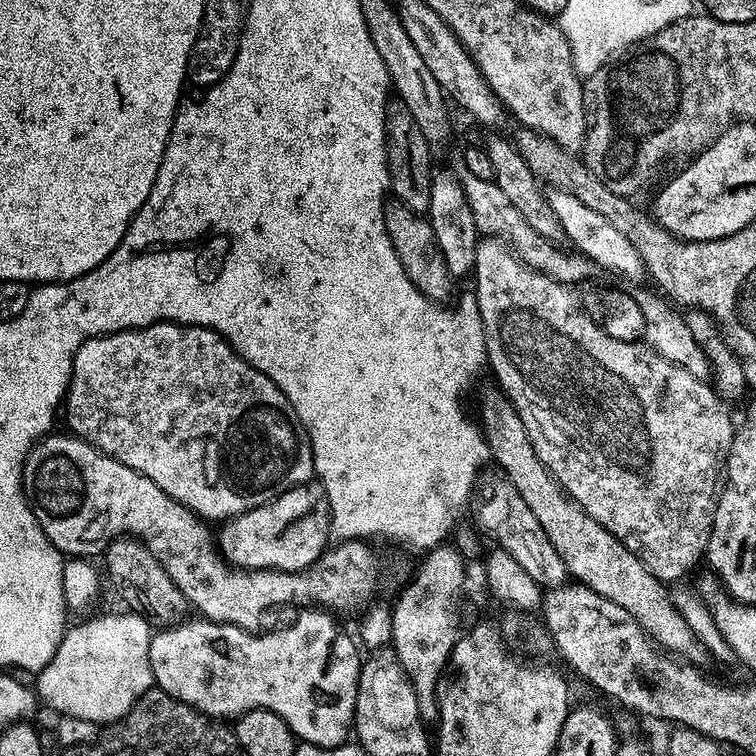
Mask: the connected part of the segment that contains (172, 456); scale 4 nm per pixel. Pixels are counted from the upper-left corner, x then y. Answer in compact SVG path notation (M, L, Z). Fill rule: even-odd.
M161 322L127 332L110 332L87 340L74 358L72 381L68 383L66 393L66 408L67 404L68 424L73 428L69 429L79 439L93 444L99 452L113 456L115 460L130 466L136 472L141 472L143 476L155 482L167 496L174 497L178 503L186 505L190 511L208 522L224 522L233 516L249 512L251 508L271 504L276 496L281 496L286 490L298 484L309 483L314 476L312 443L298 414L294 414L294 406L290 406L286 394L282 394L282 390L278 390L278 386L274 386L274 382L270 382L270 378L266 378L262 370L250 366L250 362L242 359L219 334L209 328Z

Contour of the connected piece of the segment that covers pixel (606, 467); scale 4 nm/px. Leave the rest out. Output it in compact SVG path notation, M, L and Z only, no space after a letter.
M484 242L476 250L476 289L474 295L476 304L480 308L480 317L484 323L484 351L486 364L496 375L499 389L507 396L514 407L520 405L520 394L526 402L534 408L534 414L540 422L540 428L550 434L554 446L538 446L540 461L548 468L556 479L556 483L575 500L590 518L594 518L614 538L618 538L631 550L634 555L655 574L658 579L665 582L680 580L696 563L705 559L708 551L708 539L716 513L718 493L722 487L722 473L725 471L732 437L734 423L732 416L723 400L716 395L711 383L694 378L694 374L686 374L682 366L674 366L666 358L662 358L653 348L643 342L619 340L610 338L610 334L599 323L596 324L580 309L573 289L561 280L550 278L546 274L536 272L528 267L519 256L513 254L503 243Z

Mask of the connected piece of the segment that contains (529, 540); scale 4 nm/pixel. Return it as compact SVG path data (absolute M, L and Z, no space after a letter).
M481 475L474 489L474 504L475 500L475 523L481 533L488 532L490 539L500 543L497 544L499 551L510 554L510 558L514 558L514 562L518 562L518 566L522 566L522 570L526 570L526 574L530 574L541 589L558 588L565 583L566 569L562 558L558 558L554 546L550 546L550 538L546 538L546 530L542 530L538 518L534 518L530 506L526 506L522 494L514 490L507 476Z

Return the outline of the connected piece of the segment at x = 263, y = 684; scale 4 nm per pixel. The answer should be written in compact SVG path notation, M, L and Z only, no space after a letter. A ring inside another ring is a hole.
M324 610L301 612L304 613L289 628L277 632L257 634L247 628L216 624L203 618L163 629L162 636L166 639L176 636L176 656L168 652L160 660L159 639L149 642L153 681L160 682L164 676L165 689L174 689L178 699L192 708L202 709L206 716L239 718L264 708L280 715L303 743L338 748L349 739L354 728L362 656L357 641L353 637L352 641L339 623L332 628L332 652L316 652L316 636L324 636L316 624L328 624L332 616ZM308 644L312 644L312 652L308 652ZM340 652L348 652L348 656L340 656ZM204 676L212 683L205 688Z

